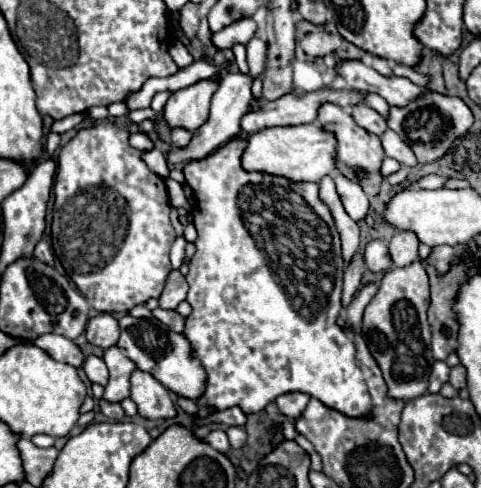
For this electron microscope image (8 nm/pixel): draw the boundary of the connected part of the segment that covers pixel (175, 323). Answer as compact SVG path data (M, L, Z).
M153 309L153 317L163 321L163 325L167 325L171 331L181 333L183 331L183 317L177 311L165 311L165 309Z

